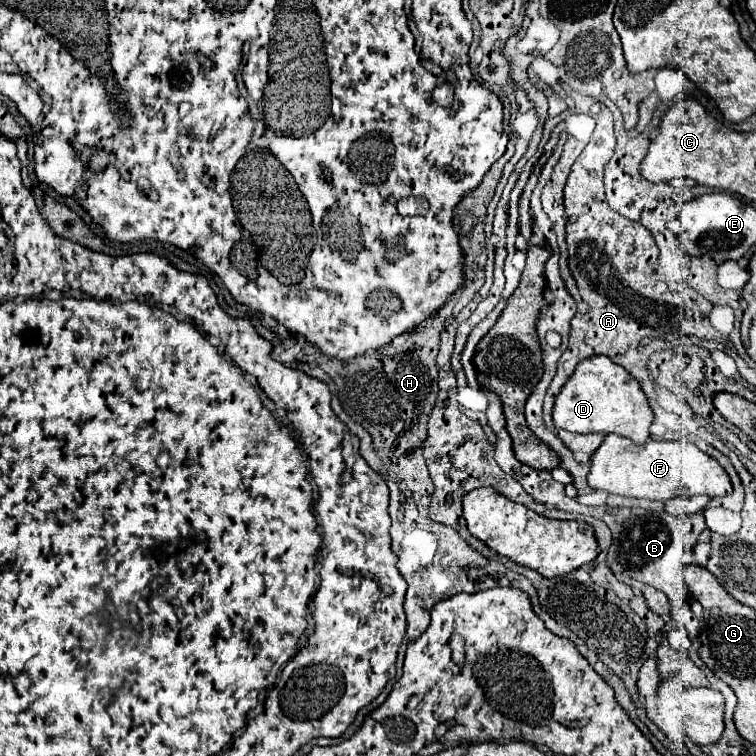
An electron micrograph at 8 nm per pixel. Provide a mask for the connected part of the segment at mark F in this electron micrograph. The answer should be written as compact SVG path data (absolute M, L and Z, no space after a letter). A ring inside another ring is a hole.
M606 435L598 451L592 455L592 467L588 473L588 485L592 489L604 489L614 495L626 497L644 497L654 501L668 501L670 497L682 495L726 495L732 493L732 483L726 471L702 453L694 443L682 439L678 441L648 441L644 445L636 445L620 435Z

